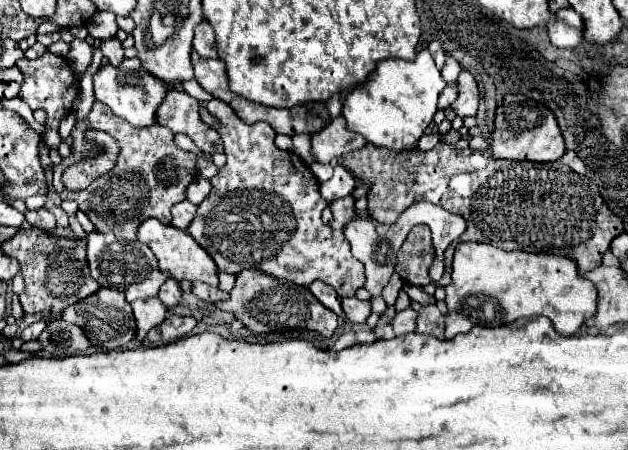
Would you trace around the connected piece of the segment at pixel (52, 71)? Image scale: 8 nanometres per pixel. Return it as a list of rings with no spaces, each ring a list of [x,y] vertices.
[[[46,51],[42,57],[34,59],[34,61],[20,59],[16,65],[18,65],[18,69],[20,69],[22,75],[24,75],[24,85],[22,85],[22,89],[20,89],[20,99],[24,99],[24,101],[30,105],[30,109],[44,109],[44,111],[48,113],[44,141],[46,141],[46,145],[48,145],[50,149],[58,149],[60,143],[62,143],[62,137],[60,137],[60,133],[58,133],[60,119],[72,111],[74,101],[76,101],[78,95],[80,95],[78,73],[70,67],[70,63],[68,63],[64,57],[52,55],[52,53],[48,53],[48,51]]]

